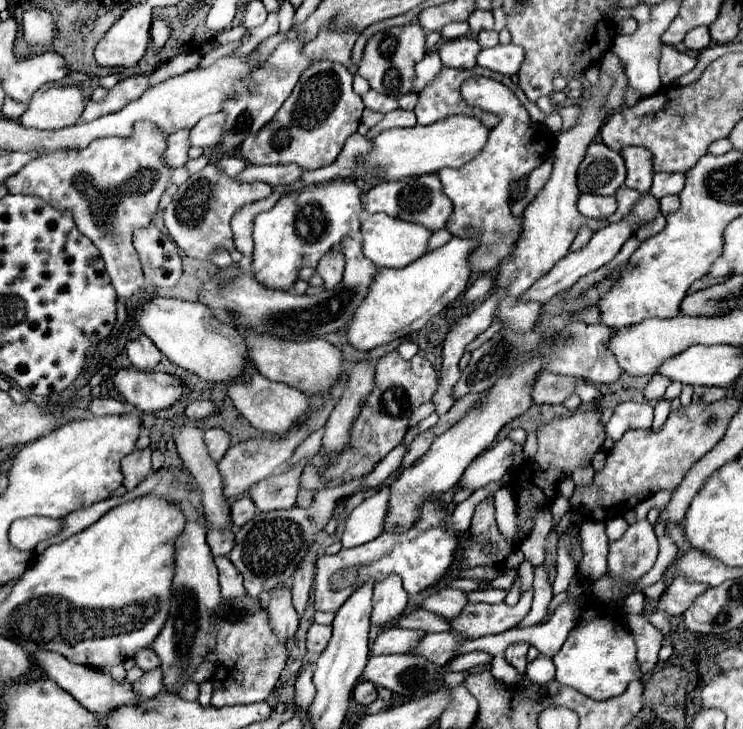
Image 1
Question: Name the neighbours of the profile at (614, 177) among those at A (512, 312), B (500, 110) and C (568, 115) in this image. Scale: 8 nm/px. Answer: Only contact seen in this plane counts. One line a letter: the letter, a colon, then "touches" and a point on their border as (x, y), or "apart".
A: touches (579, 163)
B: apart
C: apart

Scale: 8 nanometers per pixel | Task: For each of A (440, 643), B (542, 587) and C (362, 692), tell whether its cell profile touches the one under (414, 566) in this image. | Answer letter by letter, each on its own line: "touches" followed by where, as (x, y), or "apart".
A: apart
B: apart
C: apart

